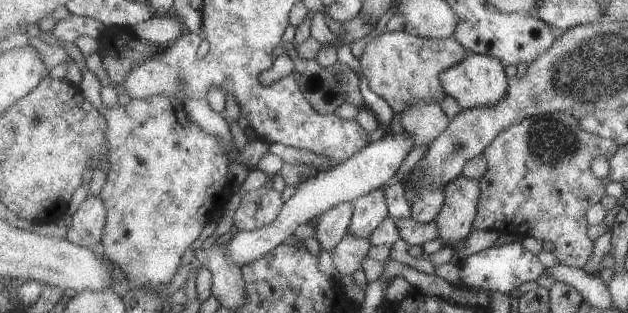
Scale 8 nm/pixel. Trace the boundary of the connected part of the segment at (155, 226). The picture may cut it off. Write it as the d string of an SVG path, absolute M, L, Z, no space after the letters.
M42 31L39 33L40 39L45 41L48 45L62 46L65 49L65 53L70 56L69 58L77 65L80 71L83 71L83 79L79 83L81 93L92 102L93 106L97 108L101 113L105 115L105 118L108 118L108 139L110 140L110 168L107 174L106 182L101 190L101 195L104 200L105 206L108 210L108 218L104 228L104 235L101 242L101 250L103 256L107 260L115 263L118 267L122 268L129 285L133 288L147 287L148 289L161 289L163 290L171 281L172 278L176 276L176 272L179 270L182 264L182 258L187 249L199 238L199 234L203 232L203 228L209 223L229 202L229 198L233 196L233 180L229 180L227 172L229 172L229 164L227 164L227 156L225 156L225 148L221 146L219 138L215 136L210 136L201 130L195 122L189 120L189 116L185 113L183 109L183 101L188 98L184 94L179 97L169 97L167 95L153 95L148 96L147 98L138 98L132 99L129 104L125 106L120 106L119 104L114 108L108 108L103 104L101 100L101 87L103 84L99 83L98 80L92 79L90 73L85 70L85 58L82 56L78 47L75 43L72 42L62 42L57 40L52 32Z

